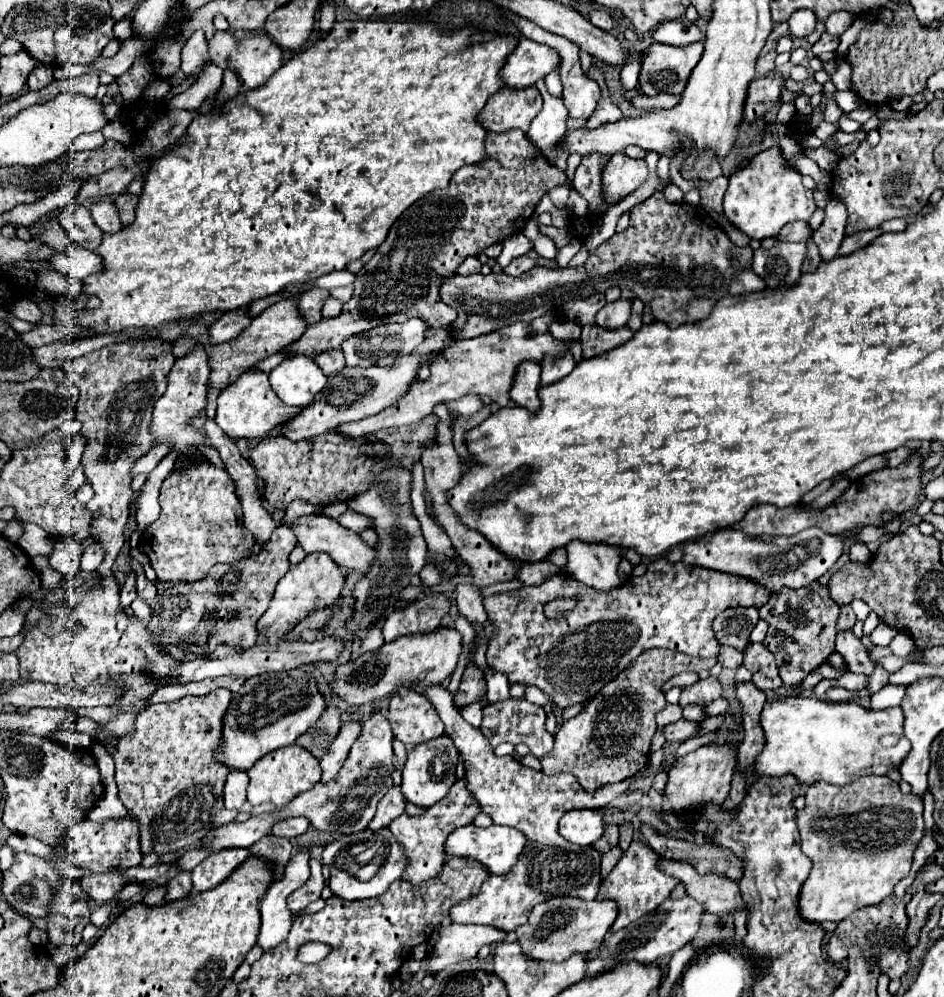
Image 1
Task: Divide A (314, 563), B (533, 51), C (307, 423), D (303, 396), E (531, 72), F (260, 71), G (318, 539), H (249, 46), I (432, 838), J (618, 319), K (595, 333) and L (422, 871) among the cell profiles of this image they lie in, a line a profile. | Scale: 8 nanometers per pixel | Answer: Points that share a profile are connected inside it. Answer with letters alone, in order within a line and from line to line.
A
B E
C
D
F H
G
I L
J
K

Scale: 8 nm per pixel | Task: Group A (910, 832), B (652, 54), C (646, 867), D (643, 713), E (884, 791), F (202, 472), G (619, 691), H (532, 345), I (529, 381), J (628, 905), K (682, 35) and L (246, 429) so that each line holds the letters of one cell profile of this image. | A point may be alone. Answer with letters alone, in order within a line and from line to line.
A E
B
C J
D G
F
H
I
K
L

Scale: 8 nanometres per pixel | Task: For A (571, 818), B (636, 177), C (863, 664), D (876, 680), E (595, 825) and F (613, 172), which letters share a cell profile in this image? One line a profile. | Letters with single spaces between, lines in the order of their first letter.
A E
B F
C
D

